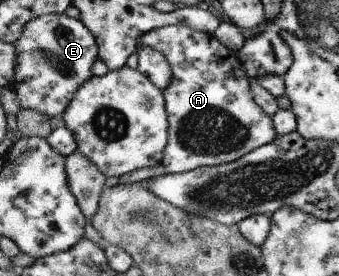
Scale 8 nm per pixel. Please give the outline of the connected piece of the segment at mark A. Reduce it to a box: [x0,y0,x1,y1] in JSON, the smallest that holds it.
[139,25,278,174]

